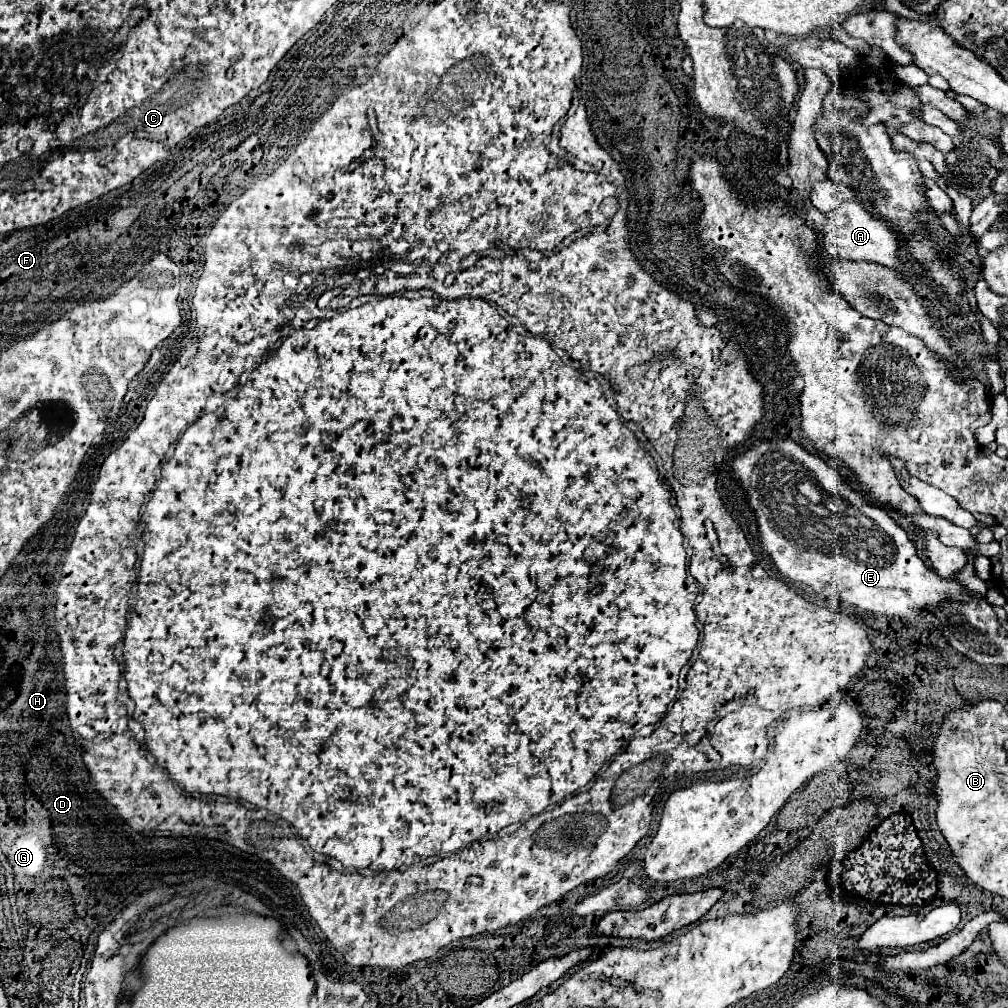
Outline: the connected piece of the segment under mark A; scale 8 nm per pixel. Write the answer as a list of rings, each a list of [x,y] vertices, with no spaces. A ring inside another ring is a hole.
[[[847,200],[843,202],[833,214],[827,216],[827,228],[823,236],[823,246],[833,258],[847,258],[855,262],[875,262],[889,268],[901,268],[901,262],[897,258],[897,240],[893,238],[891,230],[883,220],[871,216],[861,202]]]

